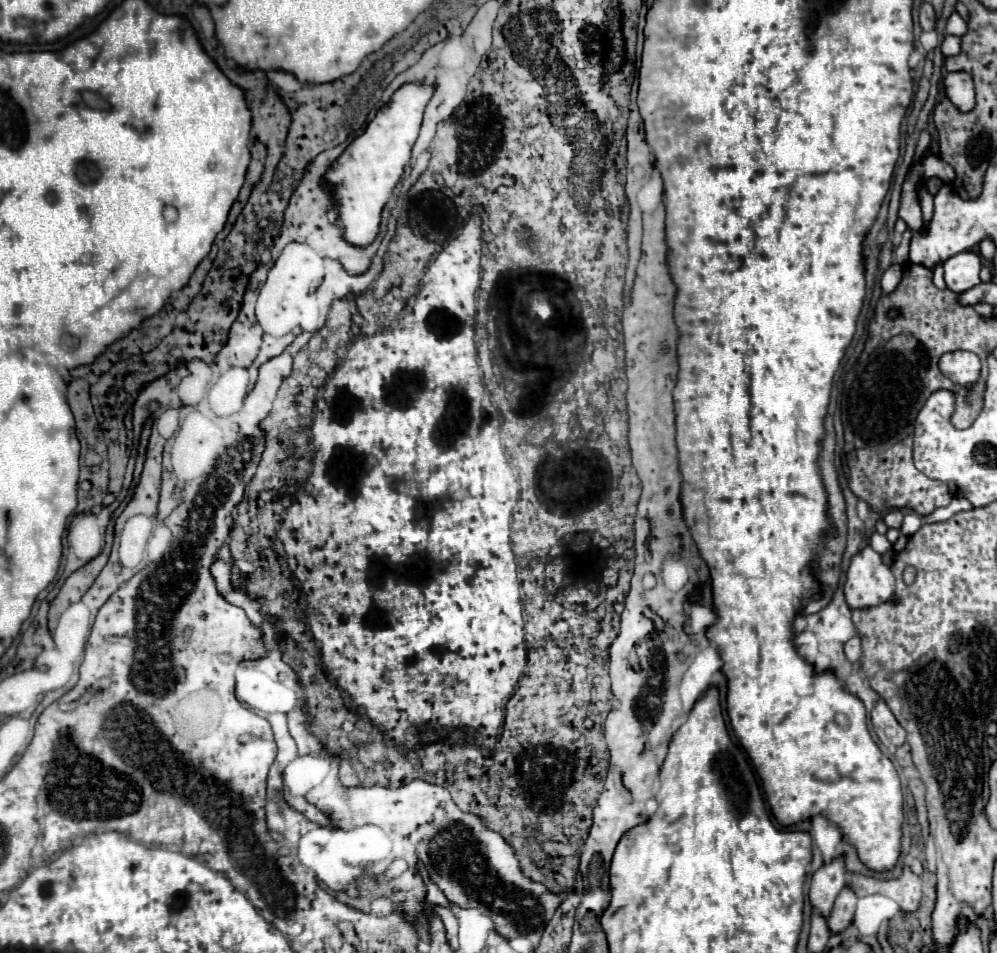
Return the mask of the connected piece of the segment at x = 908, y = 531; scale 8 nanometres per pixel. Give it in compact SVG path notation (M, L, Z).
M910 512L910 514L906 514L906 520L904 520L902 526L900 526L900 534L908 538L908 536L912 536L920 526L922 526L922 518L920 518L918 514Z

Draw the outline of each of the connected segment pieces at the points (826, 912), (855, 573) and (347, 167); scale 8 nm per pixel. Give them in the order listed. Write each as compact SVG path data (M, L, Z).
M836 858L830 864L824 864L820 870L814 872L812 882L810 882L810 904L812 910L824 918L830 916L832 906L840 890L846 886L846 868L844 860Z
M870 546L860 550L848 568L844 596L852 610L884 604L894 594L894 576Z
M404 84L394 92L390 102L382 106L368 122L364 132L332 162L332 168L324 174L324 186L330 188L330 200L338 210L342 222L342 238L356 246L370 246L380 232L380 216L390 200L406 164L410 162L410 150L418 138L422 114L432 98L434 84Z

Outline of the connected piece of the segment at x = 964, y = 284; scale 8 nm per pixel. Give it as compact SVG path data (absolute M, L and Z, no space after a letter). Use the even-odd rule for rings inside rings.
M960 252L948 258L944 264L944 280L952 292L964 292L980 284L980 256L974 252Z

